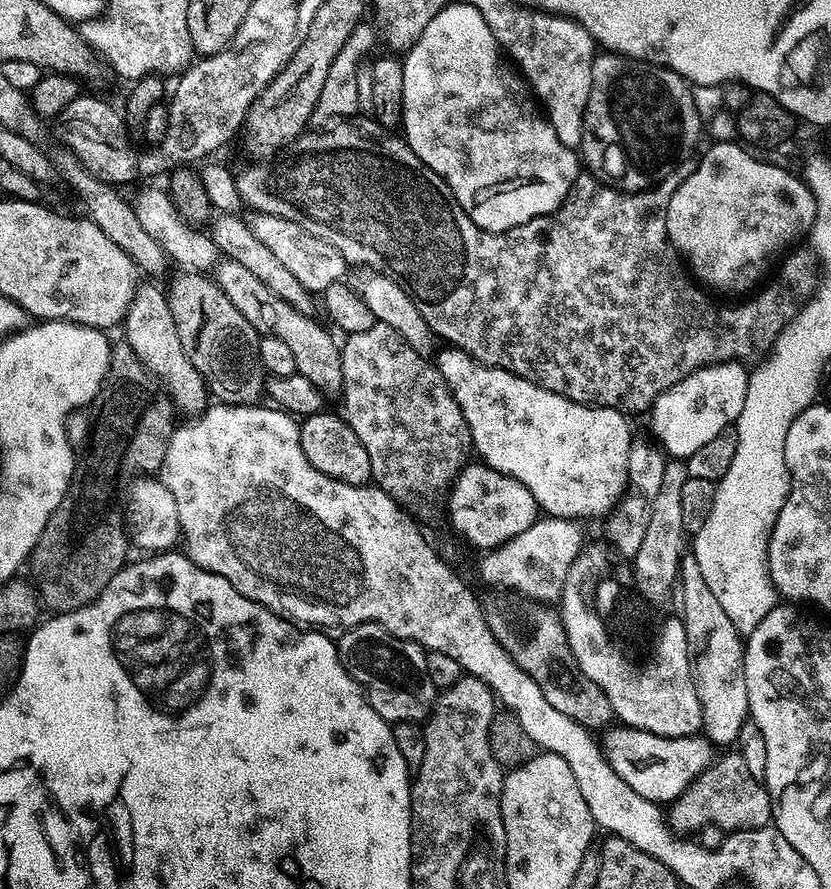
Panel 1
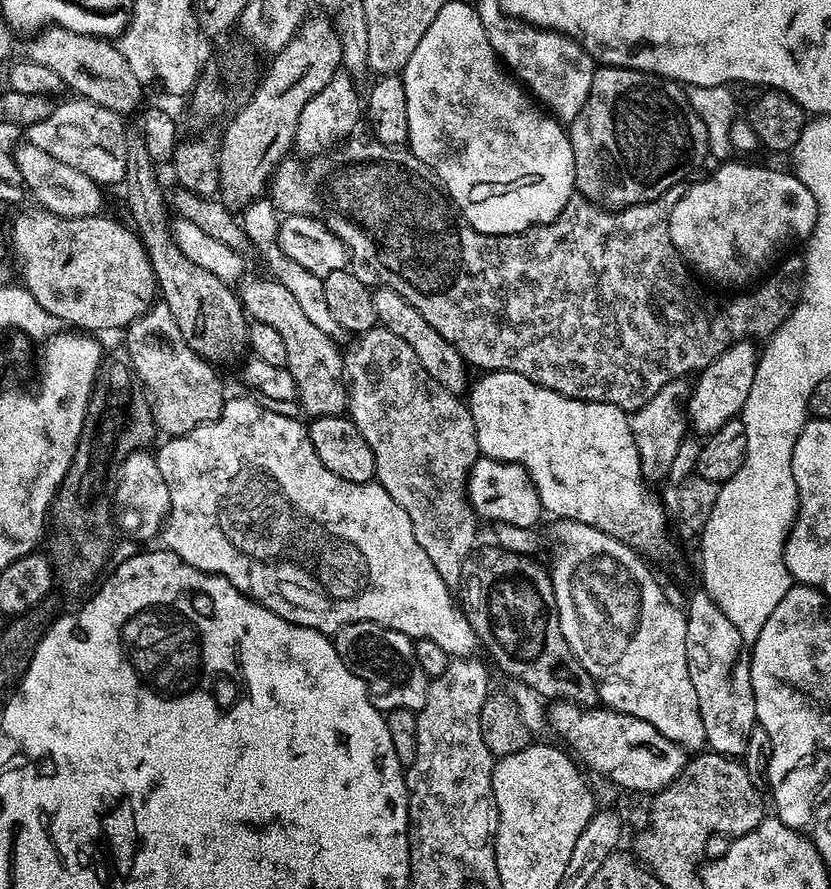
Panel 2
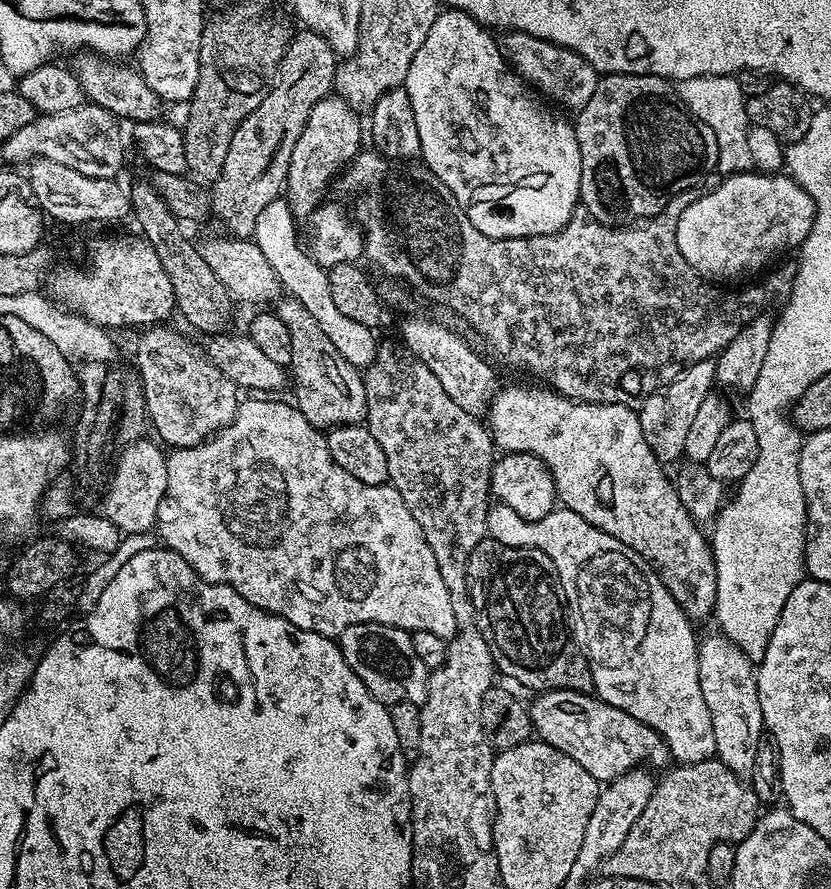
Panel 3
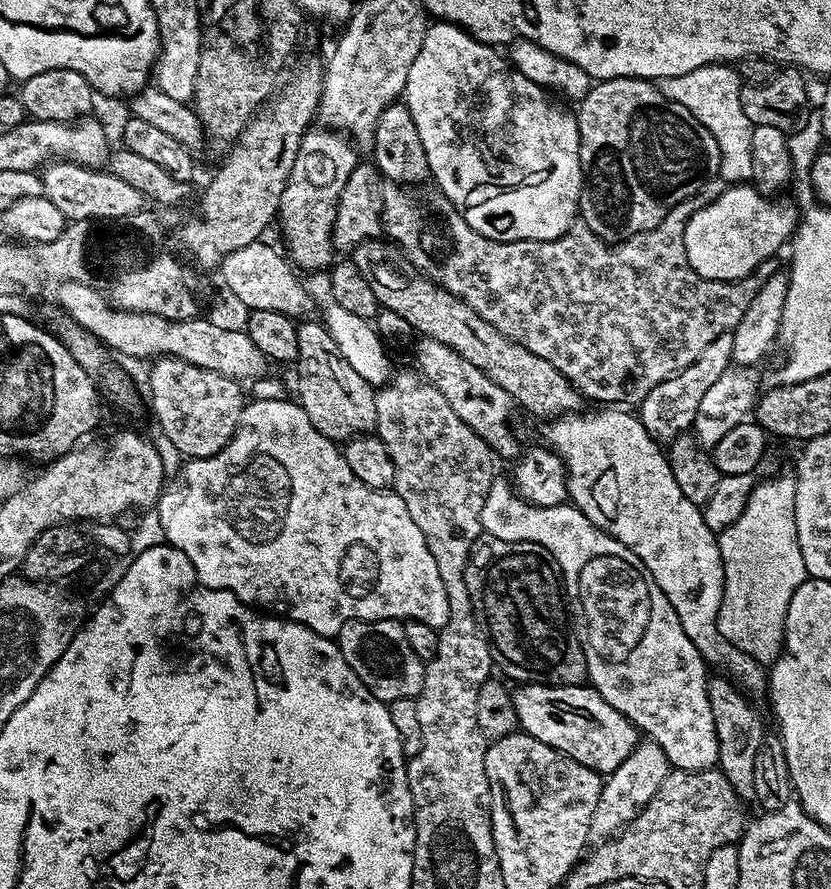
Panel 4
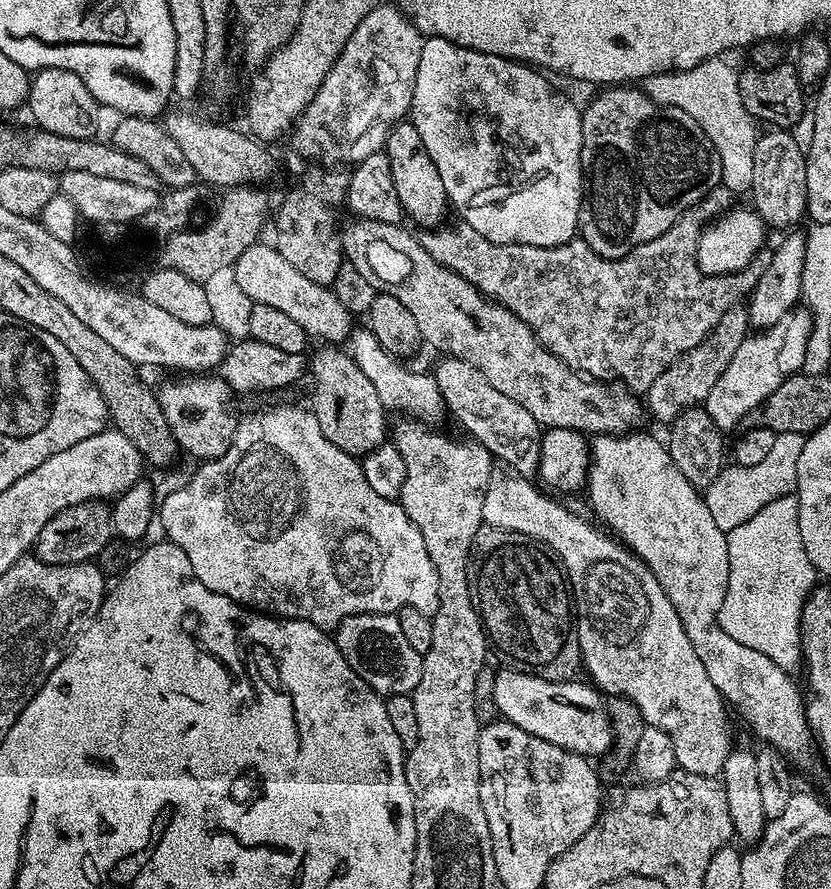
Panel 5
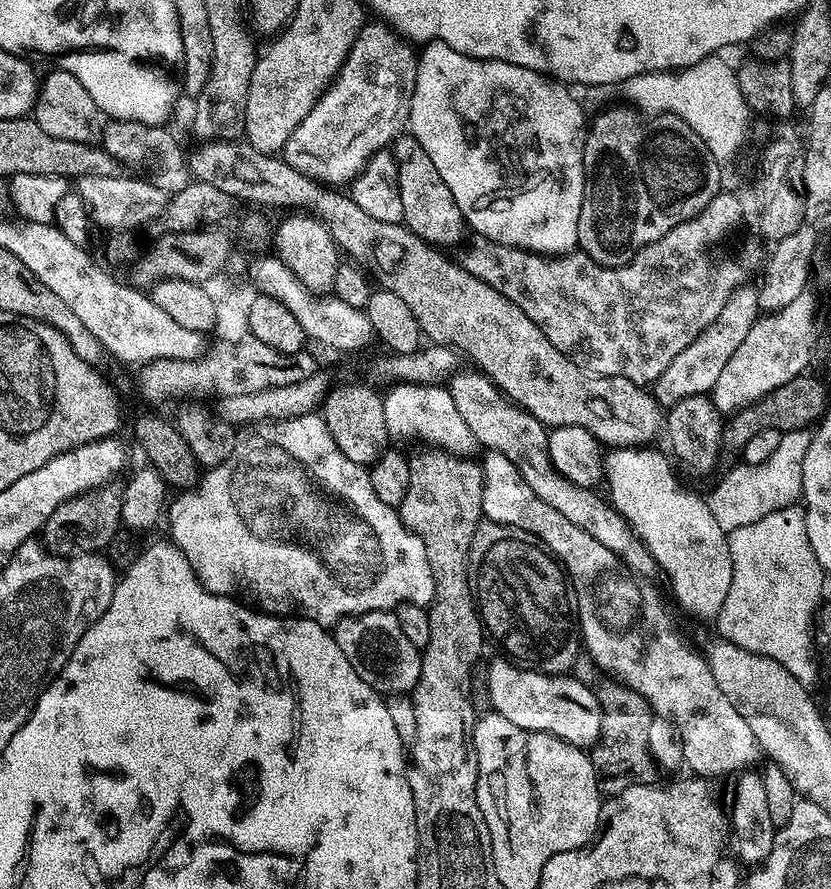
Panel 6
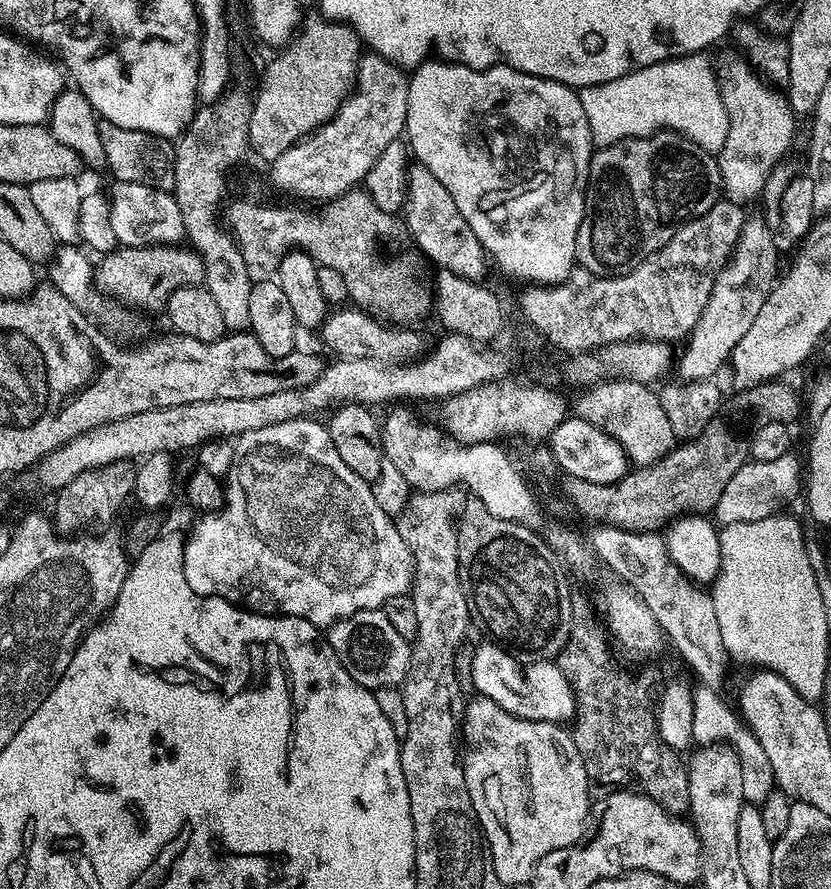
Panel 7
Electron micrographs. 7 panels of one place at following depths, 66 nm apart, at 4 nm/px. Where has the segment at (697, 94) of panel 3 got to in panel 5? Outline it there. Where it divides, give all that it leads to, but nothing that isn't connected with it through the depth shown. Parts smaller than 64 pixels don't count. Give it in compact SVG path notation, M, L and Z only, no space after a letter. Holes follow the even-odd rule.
M713 58L681 72L663 72L650 76L643 81L642 91L648 99L655 104L661 104L663 108L677 108L690 114L690 118L698 122L708 143L718 154L722 186L733 194L748 194L753 181L758 124L742 104L742 97L738 92L737 69L732 69L724 60L727 59Z

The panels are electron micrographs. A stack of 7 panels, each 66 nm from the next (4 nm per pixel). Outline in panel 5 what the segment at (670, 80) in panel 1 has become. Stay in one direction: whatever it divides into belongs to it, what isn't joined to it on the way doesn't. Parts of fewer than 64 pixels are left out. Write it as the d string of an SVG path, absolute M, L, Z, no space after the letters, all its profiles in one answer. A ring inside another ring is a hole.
M608 86L601 92L582 112L584 197L580 200L578 236L594 254L617 260L630 255L642 242L666 234L682 213L706 198L710 190L721 187L722 169L718 154L690 114L655 104L636 86Z

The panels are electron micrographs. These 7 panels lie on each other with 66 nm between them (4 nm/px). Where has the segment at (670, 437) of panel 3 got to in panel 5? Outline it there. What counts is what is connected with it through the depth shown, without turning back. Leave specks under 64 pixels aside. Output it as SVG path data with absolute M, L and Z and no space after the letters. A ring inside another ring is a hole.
M740 306L729 310L701 344L694 346L694 350L690 350L685 356L673 362L663 374L654 378L652 385L646 389L646 408L651 419L653 416L654 419L661 420L664 426L668 426L687 408L703 405L710 390L714 387L714 382L717 382L722 372L726 370L738 346L742 345L749 336L750 325L747 311Z

